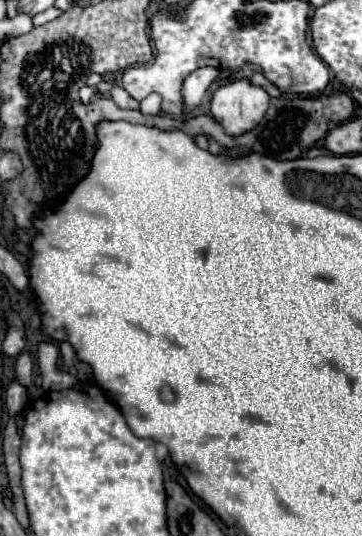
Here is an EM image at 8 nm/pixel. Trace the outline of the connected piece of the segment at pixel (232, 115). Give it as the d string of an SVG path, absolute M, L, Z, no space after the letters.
M238 78L216 88L210 112L226 134L240 136L264 118L268 102L270 96L264 88L254 86L248 78Z

